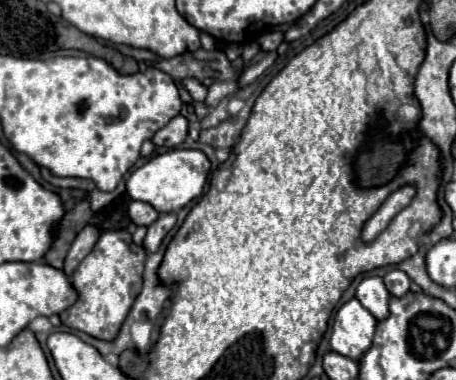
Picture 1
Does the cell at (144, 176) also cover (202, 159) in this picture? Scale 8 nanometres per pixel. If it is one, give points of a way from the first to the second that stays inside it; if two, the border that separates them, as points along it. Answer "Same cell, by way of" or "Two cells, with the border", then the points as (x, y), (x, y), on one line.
Same cell, by way of (146, 185), (181, 153)

